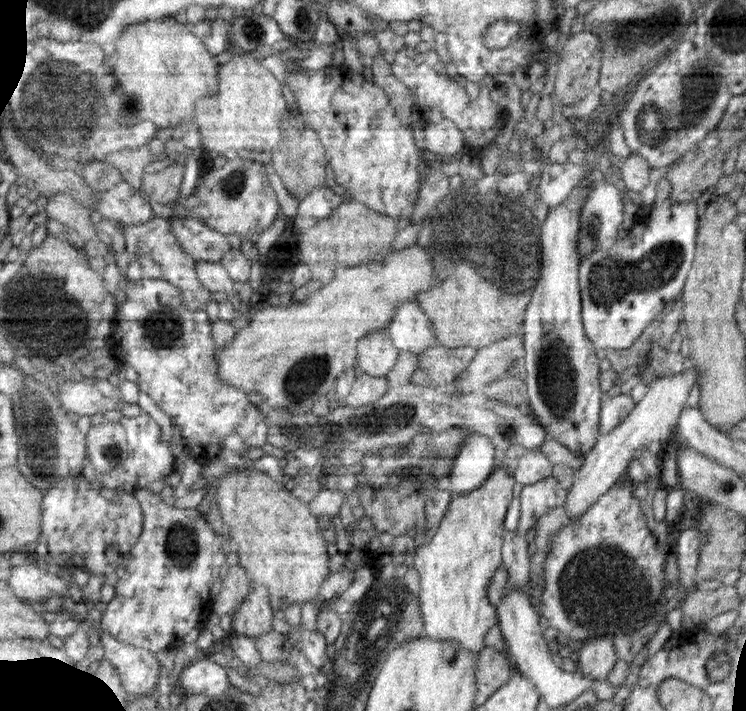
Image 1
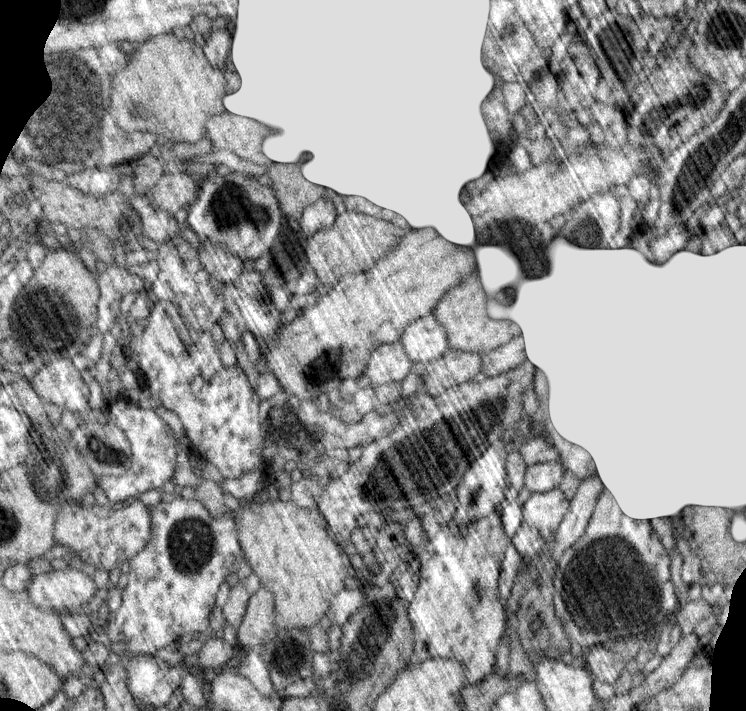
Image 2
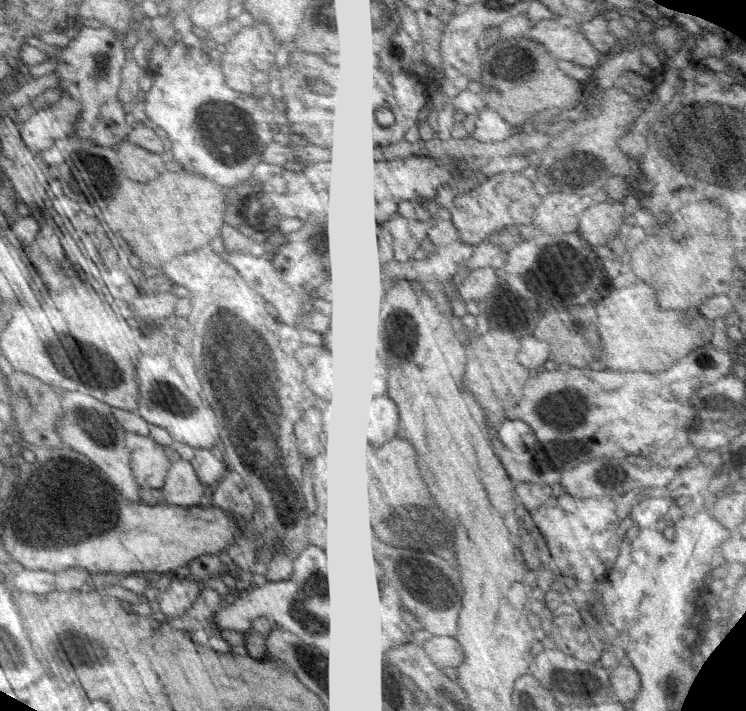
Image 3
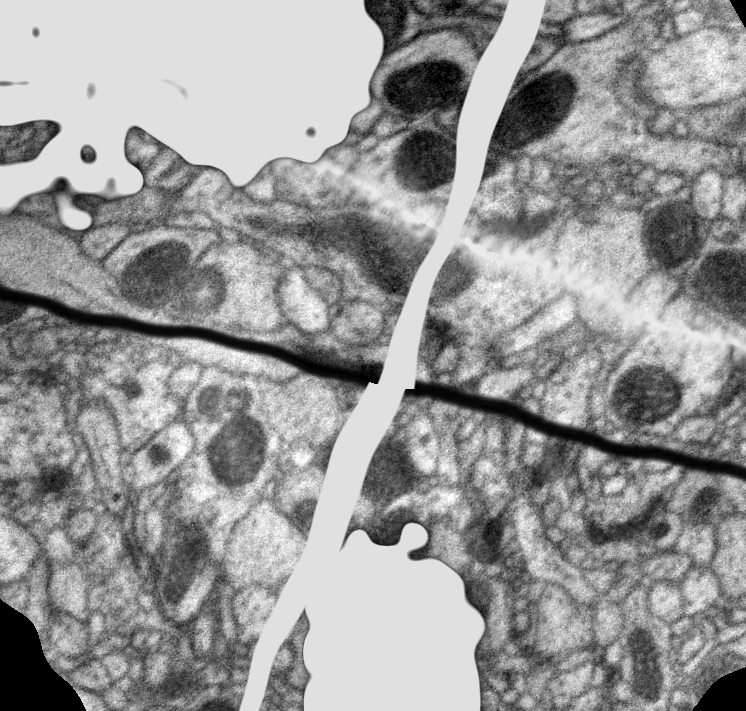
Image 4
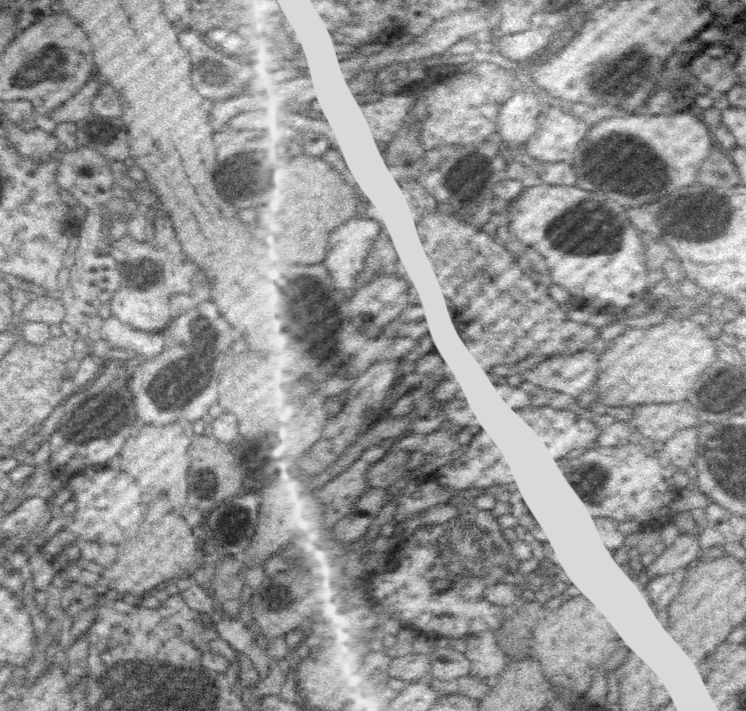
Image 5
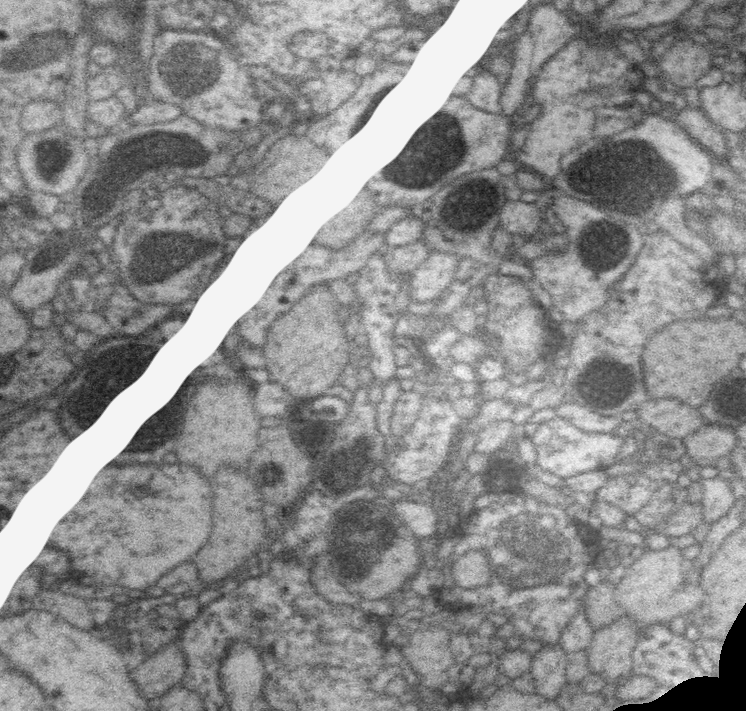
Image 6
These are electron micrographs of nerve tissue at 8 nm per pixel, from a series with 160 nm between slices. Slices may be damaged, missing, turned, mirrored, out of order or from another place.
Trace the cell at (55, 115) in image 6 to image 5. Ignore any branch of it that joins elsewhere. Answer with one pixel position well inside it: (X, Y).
(32, 142)

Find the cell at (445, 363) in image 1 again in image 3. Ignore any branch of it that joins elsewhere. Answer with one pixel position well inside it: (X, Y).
(309, 441)

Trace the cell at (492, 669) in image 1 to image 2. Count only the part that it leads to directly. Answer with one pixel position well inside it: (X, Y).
(478, 700)

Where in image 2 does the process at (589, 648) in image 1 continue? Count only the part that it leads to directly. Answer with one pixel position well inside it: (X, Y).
(604, 667)

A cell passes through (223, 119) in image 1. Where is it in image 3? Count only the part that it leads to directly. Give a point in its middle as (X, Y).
(637, 334)

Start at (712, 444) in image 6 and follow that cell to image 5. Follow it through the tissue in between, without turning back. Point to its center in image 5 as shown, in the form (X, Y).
(682, 447)

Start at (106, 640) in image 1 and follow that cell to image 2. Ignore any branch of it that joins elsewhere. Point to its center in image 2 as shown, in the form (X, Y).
(150, 680)

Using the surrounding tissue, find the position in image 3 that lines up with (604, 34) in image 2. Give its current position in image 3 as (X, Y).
(614, 680)

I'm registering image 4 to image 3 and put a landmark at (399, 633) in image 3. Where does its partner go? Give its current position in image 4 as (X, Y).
(126, 221)

